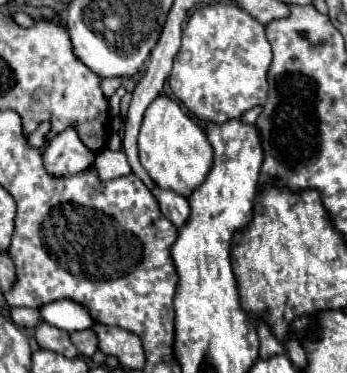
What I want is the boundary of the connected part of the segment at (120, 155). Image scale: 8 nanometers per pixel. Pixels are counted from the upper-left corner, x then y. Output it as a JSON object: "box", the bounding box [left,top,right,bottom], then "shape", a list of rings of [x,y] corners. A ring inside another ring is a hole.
{"box":[92,148,130,182],"shape":[[[106,148],[106,150],[98,152],[92,162],[92,168],[94,168],[98,180],[102,180],[102,182],[130,174],[130,166],[128,166],[126,154],[122,150],[112,152]]]}

